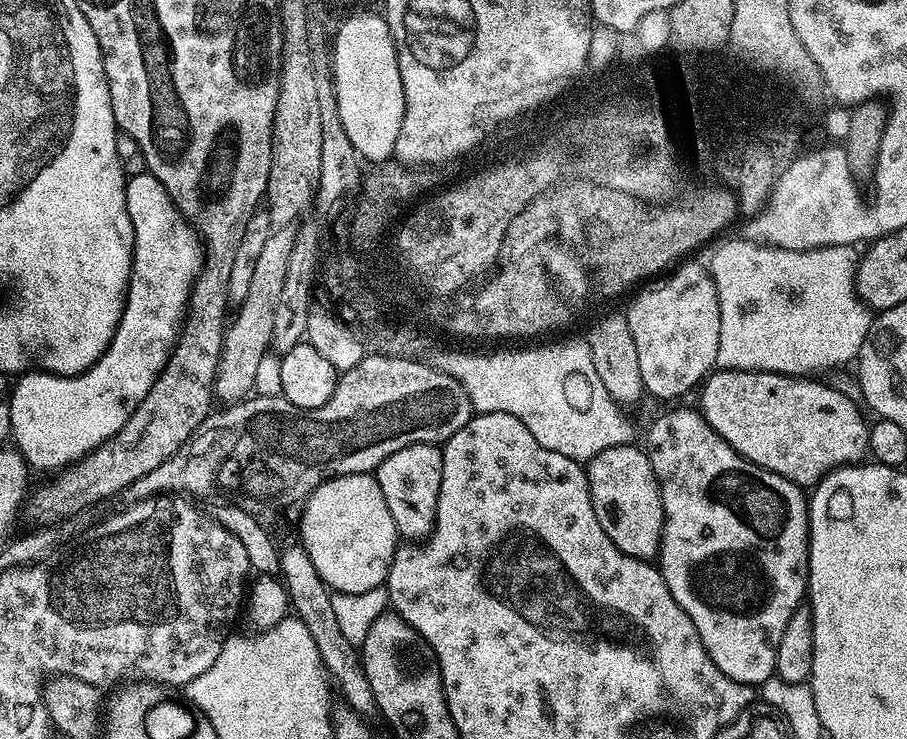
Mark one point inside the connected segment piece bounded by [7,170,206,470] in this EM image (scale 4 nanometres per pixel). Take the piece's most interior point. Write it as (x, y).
(55, 420)

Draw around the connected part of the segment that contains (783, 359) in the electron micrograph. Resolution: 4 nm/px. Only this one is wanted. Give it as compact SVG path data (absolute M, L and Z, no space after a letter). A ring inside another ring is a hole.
M743 238L728 240L725 244L718 245L716 253L712 256L712 264L710 263L720 307L720 337L718 338L716 368L733 372L777 372L783 376L807 377L809 374L816 374L819 368L828 368L831 364L848 364L851 360L853 363L859 357L860 348L864 345L864 339L874 319L868 305L860 299L860 293L856 291L856 267L860 265L860 257L861 253L851 244L811 248L801 252L770 248L766 244L756 244L753 240Z

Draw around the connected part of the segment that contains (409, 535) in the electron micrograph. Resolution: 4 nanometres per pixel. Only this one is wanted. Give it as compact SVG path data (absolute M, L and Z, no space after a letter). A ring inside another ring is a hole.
M435 444L402 446L402 450L390 454L390 458L380 463L374 475L378 486L382 486L382 495L386 497L397 533L403 539L405 536L408 542L427 541L436 526L438 490L442 486L441 449Z

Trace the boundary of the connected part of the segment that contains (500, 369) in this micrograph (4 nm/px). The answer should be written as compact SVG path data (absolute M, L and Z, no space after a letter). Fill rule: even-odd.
M587 339L564 340L561 344L548 344L545 348L520 348L517 352L492 352L489 356L475 356L472 352L452 352L452 350L446 350L436 367L441 372L446 373L447 376L453 376L464 387L472 407L477 413L501 412L502 414L514 414L514 418L518 418L523 422L526 430L530 430L530 434L534 434L534 438L538 438L538 442L542 442L542 446L546 446L546 450L558 450L558 454L566 454L566 458L587 462L598 454L602 454L602 450L633 443L632 424L624 417L625 409L617 403L617 400L610 396L606 386L602 386L602 381L598 378L598 370L594 370L594 362L590 358L590 346Z

